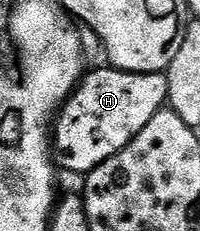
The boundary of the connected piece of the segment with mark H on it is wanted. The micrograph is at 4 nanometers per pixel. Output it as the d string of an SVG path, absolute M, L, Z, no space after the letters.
M104 66L86 71L81 83L73 89L69 99L61 105L55 116L55 127L51 140L61 153L56 153L55 160L69 172L88 174L94 172L107 158L122 152L127 145L155 118L157 112L166 107L169 98L169 77L165 72L124 72L112 66Z

